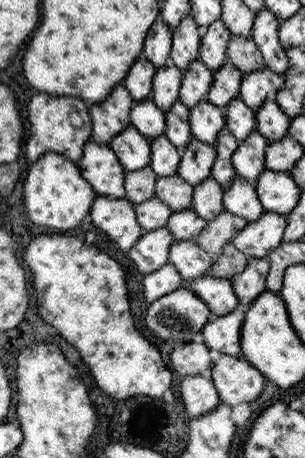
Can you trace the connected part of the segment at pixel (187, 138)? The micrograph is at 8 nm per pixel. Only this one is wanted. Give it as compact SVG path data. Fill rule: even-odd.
M178 100L173 102L171 109L164 114L164 138L180 152L187 149L193 137L189 127L189 109Z

